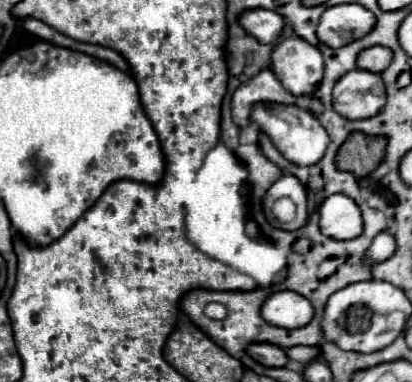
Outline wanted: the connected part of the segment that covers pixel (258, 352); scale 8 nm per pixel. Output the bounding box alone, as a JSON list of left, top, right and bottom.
[246,342,288,366]

